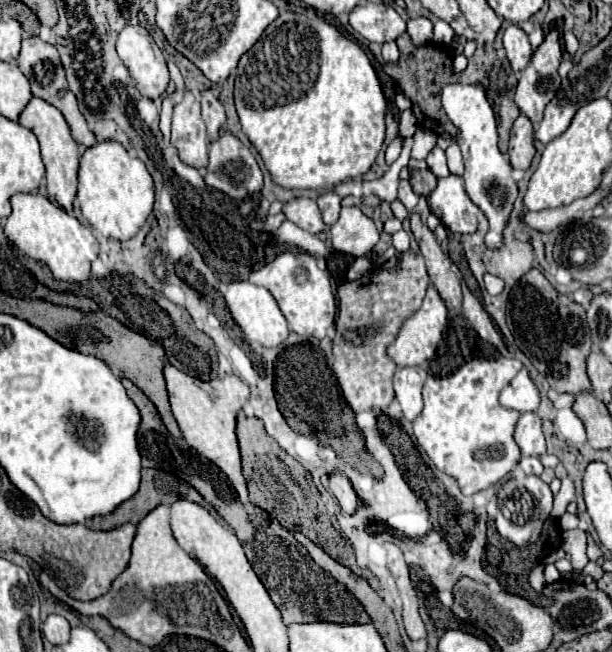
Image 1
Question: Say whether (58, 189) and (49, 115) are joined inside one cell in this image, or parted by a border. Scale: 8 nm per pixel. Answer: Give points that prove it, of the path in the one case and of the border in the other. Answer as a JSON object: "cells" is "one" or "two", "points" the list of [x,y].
{"cells":"one","points":[[62,152]]}

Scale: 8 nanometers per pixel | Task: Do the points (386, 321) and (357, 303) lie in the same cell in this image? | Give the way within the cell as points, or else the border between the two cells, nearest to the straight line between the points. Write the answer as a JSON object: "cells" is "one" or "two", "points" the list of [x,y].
{"cells":"one","points":[[366,317]]}

